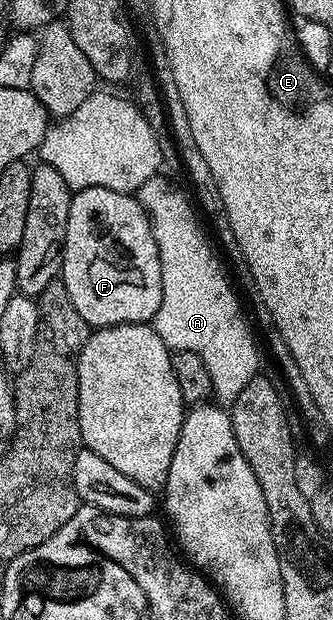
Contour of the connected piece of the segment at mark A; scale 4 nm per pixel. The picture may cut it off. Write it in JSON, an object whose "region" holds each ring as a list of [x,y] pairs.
{"region":[[[157,174],[142,183],[138,199],[152,223],[162,266],[162,306],[158,306],[154,321],[156,333],[172,352],[198,354],[206,362],[206,370],[210,370],[215,399],[231,402],[251,380],[257,379],[260,368],[260,352],[244,321],[240,300],[196,217],[190,196],[188,201],[182,189],[175,188],[164,174]]]}

